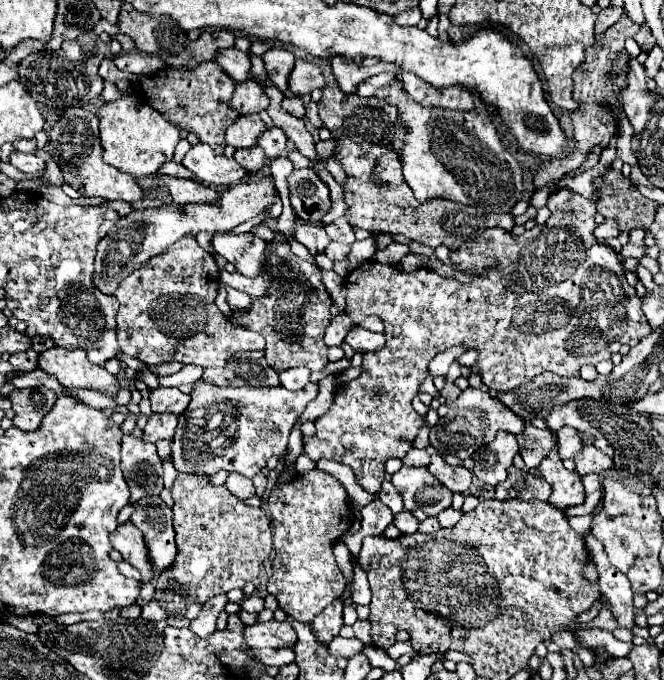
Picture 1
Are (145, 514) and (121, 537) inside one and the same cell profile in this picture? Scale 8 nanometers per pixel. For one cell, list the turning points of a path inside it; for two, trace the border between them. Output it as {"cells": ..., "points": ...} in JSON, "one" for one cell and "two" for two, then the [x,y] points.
{"cells":"two","points":[[130,519],[134,526],[143,534],[150,566],[153,568],[156,576]]}

